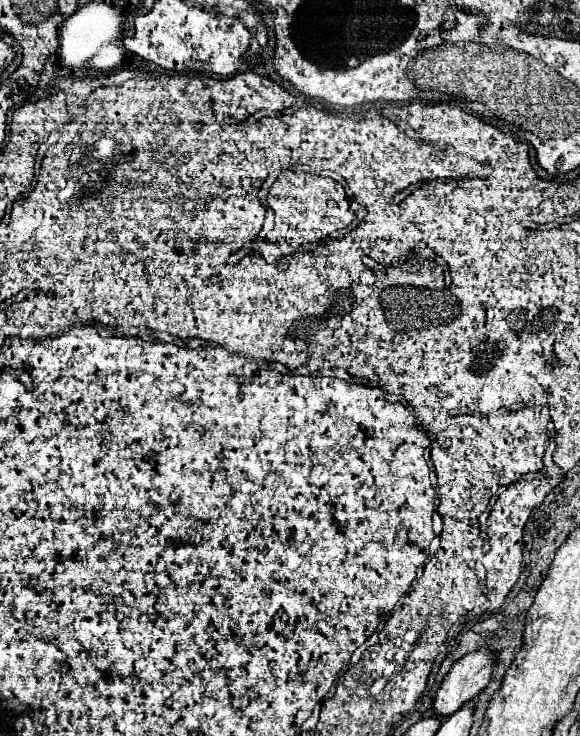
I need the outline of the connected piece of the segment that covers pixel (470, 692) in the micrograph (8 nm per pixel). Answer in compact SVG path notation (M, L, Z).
M482 648L458 660L452 666L452 670L444 676L442 686L434 696L434 714L440 720L448 718L466 702L474 700L476 694L490 682L494 660L496 654L490 648Z

